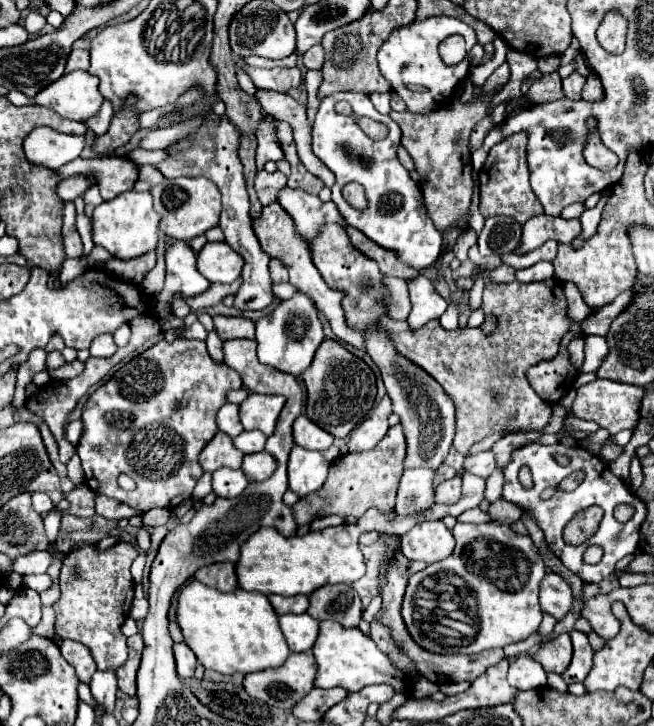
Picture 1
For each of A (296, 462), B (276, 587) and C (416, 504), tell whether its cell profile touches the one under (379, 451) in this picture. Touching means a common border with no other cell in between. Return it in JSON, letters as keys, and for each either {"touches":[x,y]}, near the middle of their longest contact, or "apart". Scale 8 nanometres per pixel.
{"A":{"touches":[321,485]},"B":{"touches":[375,508]},"C":{"touches":[397,489]}}

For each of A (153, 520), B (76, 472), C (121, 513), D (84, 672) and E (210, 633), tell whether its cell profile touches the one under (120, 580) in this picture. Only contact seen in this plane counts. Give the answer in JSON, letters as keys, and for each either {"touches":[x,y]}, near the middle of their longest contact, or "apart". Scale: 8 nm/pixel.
{"A":"apart","B":"apart","C":"apart","D":{"touches":[87,648]},"E":"apart"}

